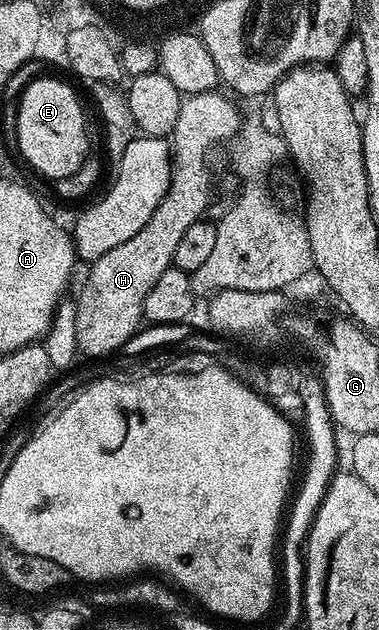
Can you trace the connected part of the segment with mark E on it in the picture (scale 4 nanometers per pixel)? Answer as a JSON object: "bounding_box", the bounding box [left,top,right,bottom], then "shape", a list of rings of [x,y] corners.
{"bounding_box":[16,79,89,181],"shape":[[[36,79],[25,89],[20,99],[20,112],[16,115],[16,143],[20,146],[21,157],[49,181],[70,177],[70,173],[74,173],[74,169],[78,169],[78,165],[89,158],[88,127],[84,124],[84,111],[70,84],[60,79]]]}

